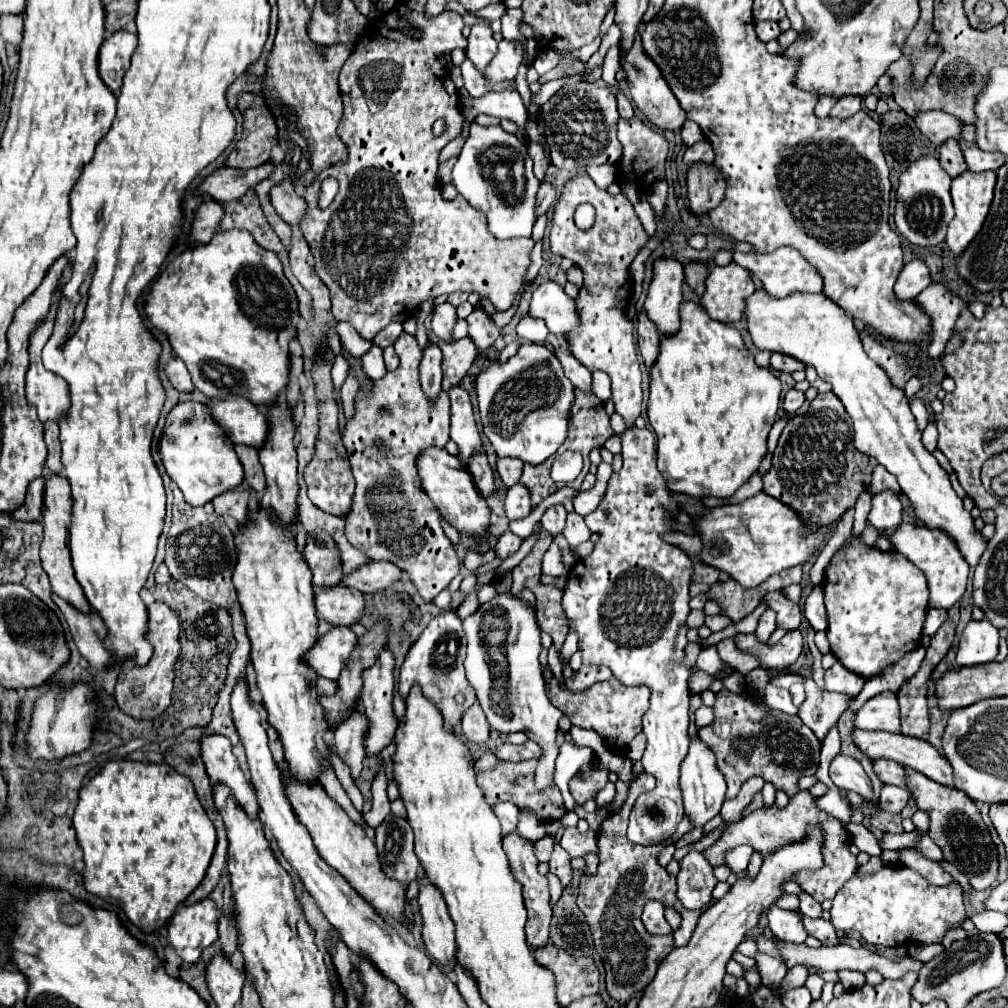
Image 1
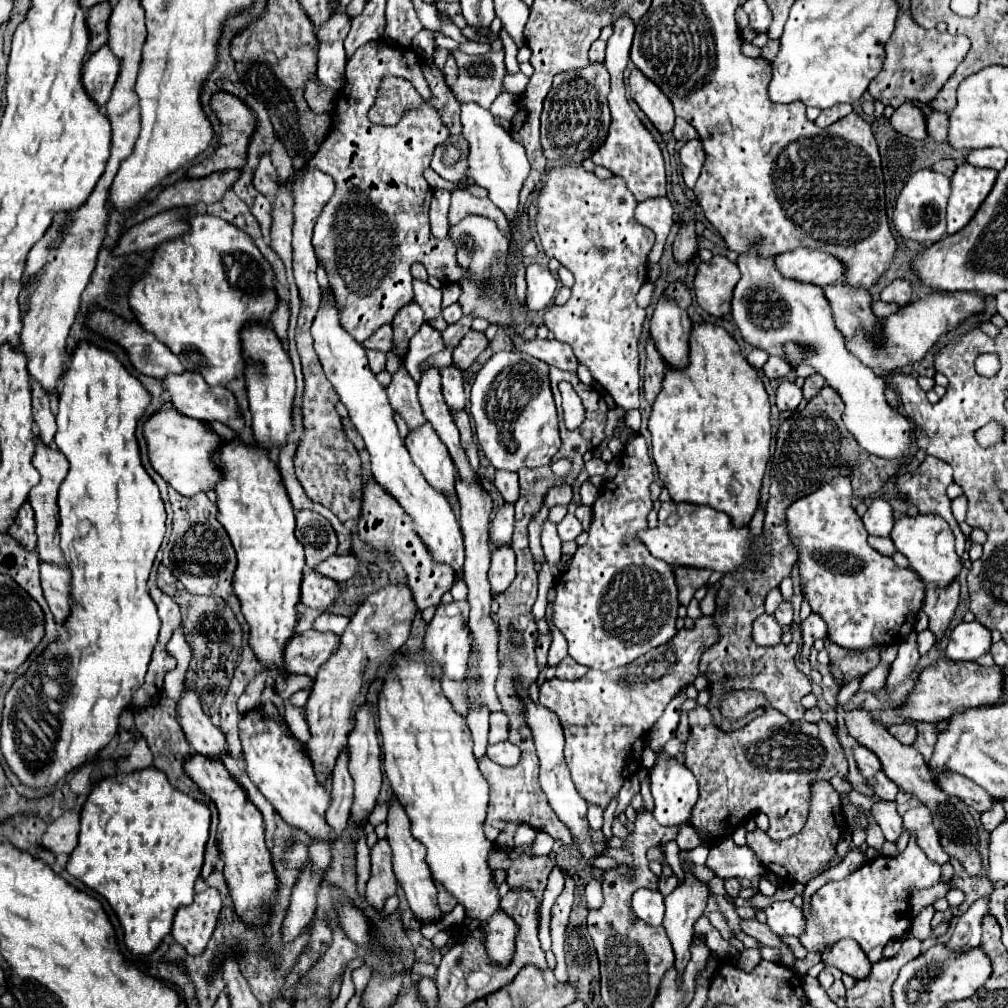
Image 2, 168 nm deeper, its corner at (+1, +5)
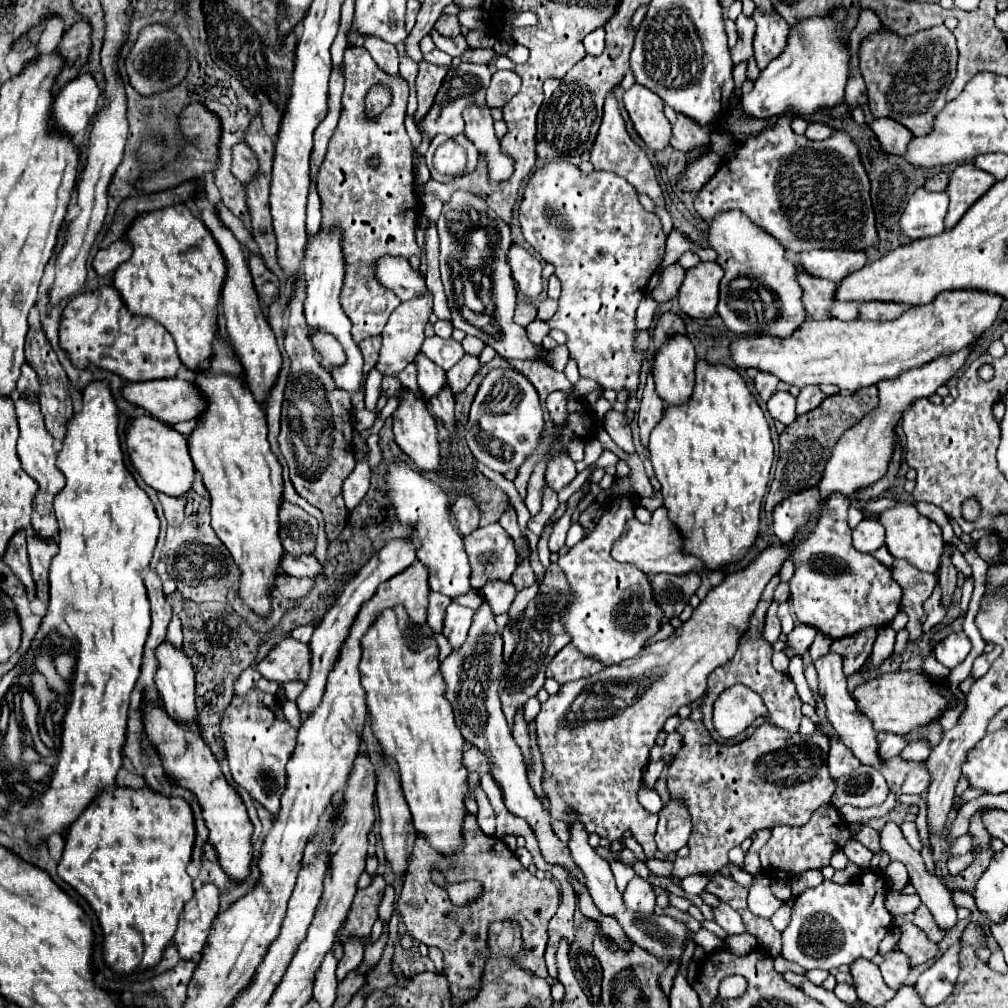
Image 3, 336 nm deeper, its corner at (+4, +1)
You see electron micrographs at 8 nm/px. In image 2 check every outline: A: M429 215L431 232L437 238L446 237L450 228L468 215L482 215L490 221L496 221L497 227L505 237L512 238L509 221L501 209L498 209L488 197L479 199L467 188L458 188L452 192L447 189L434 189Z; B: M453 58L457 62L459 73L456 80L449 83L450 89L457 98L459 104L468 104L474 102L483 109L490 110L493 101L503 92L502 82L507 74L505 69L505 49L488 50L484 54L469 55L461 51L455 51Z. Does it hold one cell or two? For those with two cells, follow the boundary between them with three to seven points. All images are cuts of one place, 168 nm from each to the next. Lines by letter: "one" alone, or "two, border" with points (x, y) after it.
A: two, border (452, 192), (447, 211), (447, 221), (450, 227)
B: one

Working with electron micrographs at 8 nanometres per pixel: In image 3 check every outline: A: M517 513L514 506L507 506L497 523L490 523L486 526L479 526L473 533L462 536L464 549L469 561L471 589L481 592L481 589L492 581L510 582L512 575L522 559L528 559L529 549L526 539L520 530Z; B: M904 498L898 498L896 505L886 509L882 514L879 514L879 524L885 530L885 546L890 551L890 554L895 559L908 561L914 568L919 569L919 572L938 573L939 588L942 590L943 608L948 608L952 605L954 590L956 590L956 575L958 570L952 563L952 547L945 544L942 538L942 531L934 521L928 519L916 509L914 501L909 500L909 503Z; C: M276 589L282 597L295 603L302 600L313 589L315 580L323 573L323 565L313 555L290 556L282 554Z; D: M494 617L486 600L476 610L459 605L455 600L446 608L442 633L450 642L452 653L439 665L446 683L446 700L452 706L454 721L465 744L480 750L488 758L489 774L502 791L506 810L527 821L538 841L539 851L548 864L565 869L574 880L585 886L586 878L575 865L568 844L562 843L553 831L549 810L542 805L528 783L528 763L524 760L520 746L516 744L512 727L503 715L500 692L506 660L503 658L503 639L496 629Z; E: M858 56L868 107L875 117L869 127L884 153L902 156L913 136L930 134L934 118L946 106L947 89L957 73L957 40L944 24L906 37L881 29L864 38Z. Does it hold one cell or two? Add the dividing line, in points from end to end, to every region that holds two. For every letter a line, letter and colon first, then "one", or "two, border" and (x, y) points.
A: two, border (499, 522), (511, 538), (513, 547), (520, 559)
B: two, border (945, 544), (940, 558), (937, 572)
C: two, border (280, 571), (292, 576), (312, 578), (314, 580)
D: two, border (475, 610), (465, 639), (457, 648), (452, 650)
E: two, border (875, 119), (878, 117), (891, 118), (905, 126), (912, 136)

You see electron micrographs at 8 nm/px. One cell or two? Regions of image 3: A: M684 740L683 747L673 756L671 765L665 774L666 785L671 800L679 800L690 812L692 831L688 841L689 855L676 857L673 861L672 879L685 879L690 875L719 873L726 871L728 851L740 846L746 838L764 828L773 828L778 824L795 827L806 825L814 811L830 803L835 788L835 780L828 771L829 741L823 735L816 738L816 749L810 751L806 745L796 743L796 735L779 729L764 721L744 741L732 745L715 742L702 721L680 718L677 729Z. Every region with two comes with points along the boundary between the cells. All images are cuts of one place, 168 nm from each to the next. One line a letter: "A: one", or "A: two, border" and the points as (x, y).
A: one

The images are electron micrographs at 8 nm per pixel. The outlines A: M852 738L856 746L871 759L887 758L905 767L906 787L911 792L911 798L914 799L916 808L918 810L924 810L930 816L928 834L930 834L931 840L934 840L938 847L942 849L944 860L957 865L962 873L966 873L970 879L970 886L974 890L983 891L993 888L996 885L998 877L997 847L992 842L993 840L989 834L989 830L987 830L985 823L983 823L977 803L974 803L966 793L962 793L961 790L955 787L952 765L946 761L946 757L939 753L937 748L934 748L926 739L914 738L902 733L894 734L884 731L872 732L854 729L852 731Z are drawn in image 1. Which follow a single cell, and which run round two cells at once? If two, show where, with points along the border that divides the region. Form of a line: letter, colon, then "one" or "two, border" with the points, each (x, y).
A: two, border (905, 767), (909, 766), (917, 769), (938, 783), (954, 787)

